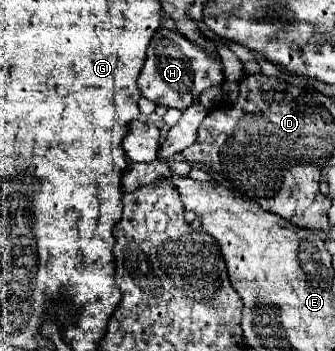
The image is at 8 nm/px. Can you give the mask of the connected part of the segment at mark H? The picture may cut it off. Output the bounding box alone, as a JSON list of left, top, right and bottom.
[138,24,224,108]

